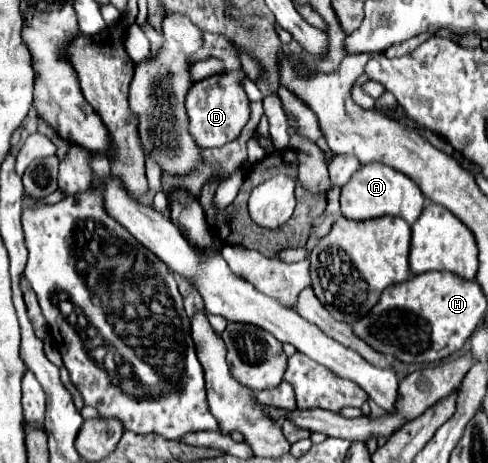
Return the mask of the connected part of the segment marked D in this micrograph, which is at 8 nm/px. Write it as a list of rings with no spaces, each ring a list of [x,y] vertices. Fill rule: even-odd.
[[[242,69],[226,71],[222,75],[212,75],[208,79],[192,83],[186,95],[186,113],[188,113],[188,133],[198,143],[198,147],[214,149],[234,141],[242,127],[248,121],[248,97],[240,85],[245,73]]]

